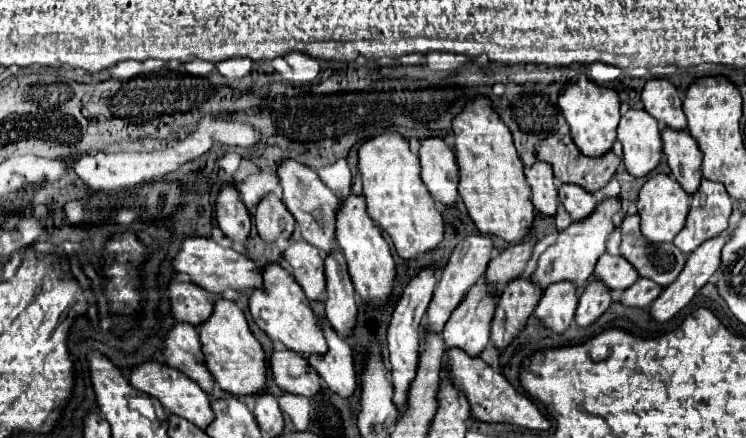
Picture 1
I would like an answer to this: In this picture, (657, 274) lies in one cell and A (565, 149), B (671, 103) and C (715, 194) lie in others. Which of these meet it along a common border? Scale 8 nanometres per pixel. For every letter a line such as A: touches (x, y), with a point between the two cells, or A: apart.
A: apart
B: apart
C: touches (678, 249)

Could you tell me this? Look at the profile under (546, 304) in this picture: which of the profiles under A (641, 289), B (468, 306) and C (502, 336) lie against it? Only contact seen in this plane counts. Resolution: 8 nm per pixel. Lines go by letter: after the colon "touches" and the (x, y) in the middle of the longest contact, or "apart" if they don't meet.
A: apart
B: apart
C: touches (538, 303)

